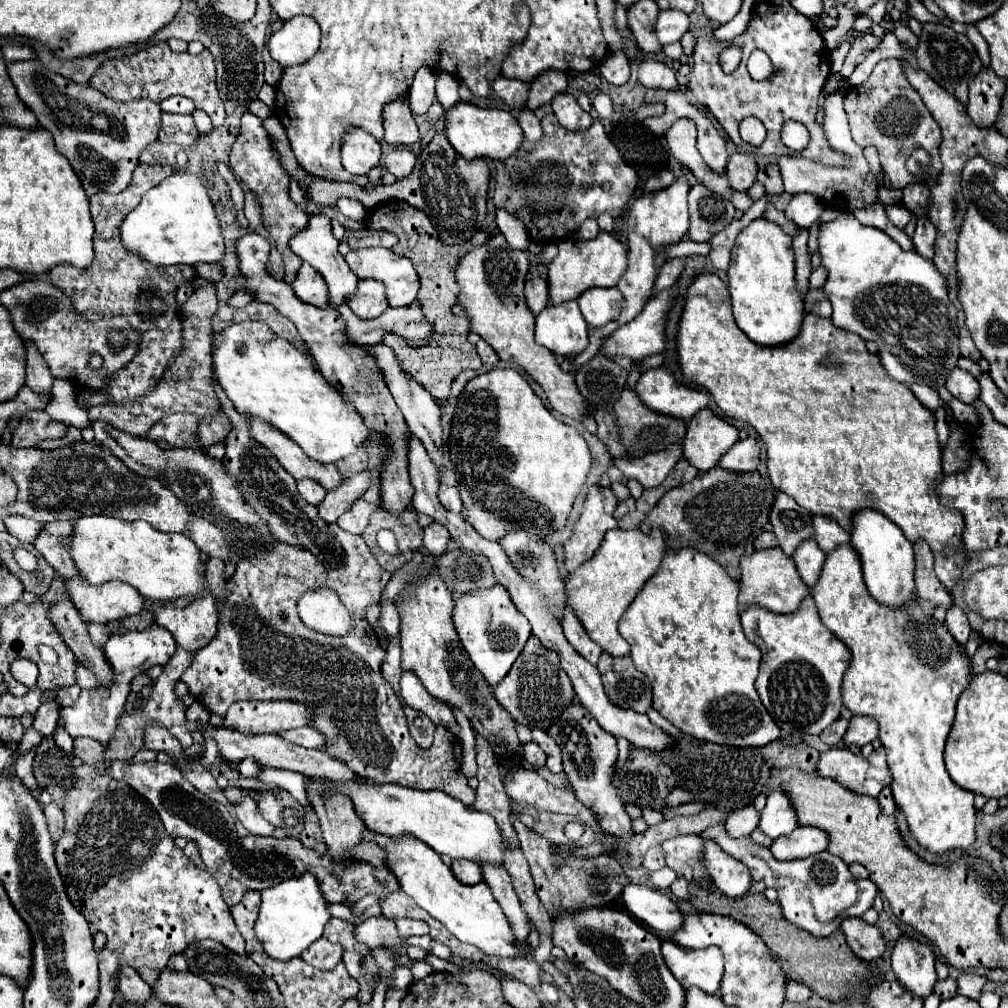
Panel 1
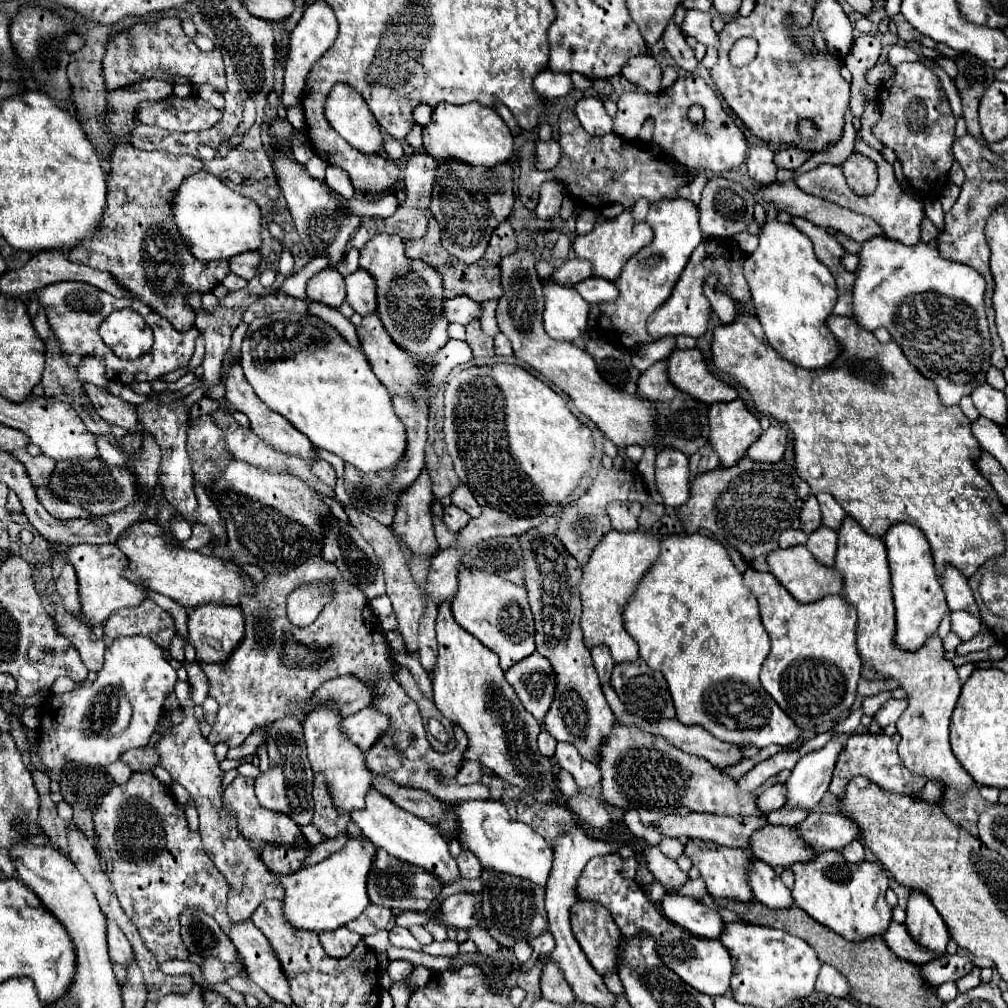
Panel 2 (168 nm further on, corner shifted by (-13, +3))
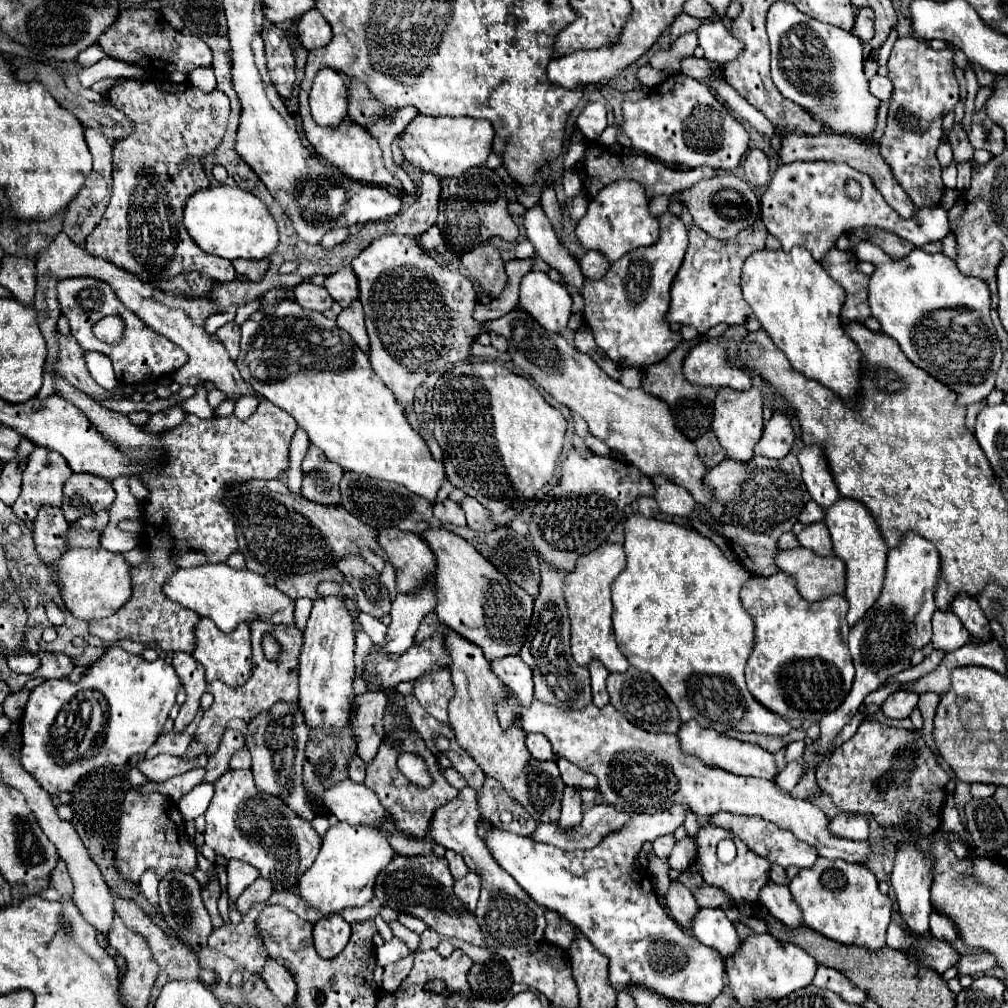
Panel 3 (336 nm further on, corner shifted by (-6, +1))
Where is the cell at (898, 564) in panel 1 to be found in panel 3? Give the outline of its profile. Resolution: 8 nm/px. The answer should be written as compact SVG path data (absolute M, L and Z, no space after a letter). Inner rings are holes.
M909 532L897 548L889 550L881 596L877 598L873 608L869 608L869 612L849 630L849 652L855 664L853 688L837 710L821 718L819 722L821 738L815 740L811 746L807 746L803 752L805 768L829 756L835 736L841 732L845 724L851 722L863 698L869 692L875 692L877 688L887 684L891 676L907 670L911 666L913 652L931 642L931 616L937 610L935 586L939 572L941 562L937 548L929 544L929 540L917 536L915 532Z

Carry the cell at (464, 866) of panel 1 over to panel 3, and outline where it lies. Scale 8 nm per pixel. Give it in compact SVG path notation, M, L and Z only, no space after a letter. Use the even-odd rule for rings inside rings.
M447 850L445 858L447 858L447 862L449 862L449 870L451 870L451 874L453 874L455 880L463 878L463 876L469 872L467 866L465 866L465 860L461 858L461 854L457 854L457 852L453 852L453 850Z

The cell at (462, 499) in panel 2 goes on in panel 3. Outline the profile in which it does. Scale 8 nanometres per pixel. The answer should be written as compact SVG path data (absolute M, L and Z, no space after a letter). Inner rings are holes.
M465 498L463 502L461 502L461 506L463 506L463 510L465 510L465 516L467 516L467 524L469 524L469 528L473 528L473 530L479 530L479 532L495 532L499 526L497 524L493 524L493 520L491 520L491 516L489 516L489 510L481 504L481 502L477 502L477 500L473 500L473 498Z

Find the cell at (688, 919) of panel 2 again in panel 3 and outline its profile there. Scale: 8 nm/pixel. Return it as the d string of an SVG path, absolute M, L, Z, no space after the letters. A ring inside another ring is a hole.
M703 908L697 912L691 932L709 948L715 948L723 958L729 958L741 946L741 938L733 922L721 908Z

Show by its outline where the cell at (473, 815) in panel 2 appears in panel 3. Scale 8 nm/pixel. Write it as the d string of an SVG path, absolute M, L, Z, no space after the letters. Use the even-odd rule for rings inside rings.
M673 804L667 810L657 814L633 814L625 828L611 832L589 850L561 850L551 844L535 842L529 836L517 836L513 832L505 832L493 828L485 836L485 844L497 864L515 878L515 882L541 906L557 912L569 924L585 934L585 938L609 960L609 984L615 992L629 990L631 986L645 988L665 1000L687 1002L687 1004L703 1004L707 1006L713 998L717 998L725 986L725 966L723 958L717 950L701 944L693 934L683 930L659 904L653 878L645 868L635 868L637 854L641 852L643 842L651 842L663 834L673 834L683 822L689 806Z

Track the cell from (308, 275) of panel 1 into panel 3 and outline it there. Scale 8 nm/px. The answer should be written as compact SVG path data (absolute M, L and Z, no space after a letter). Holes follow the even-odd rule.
M301 282L299 286L295 286L293 292L295 292L295 302L305 310L325 312L333 304L333 298L329 296L329 292L323 286L313 286L311 282Z

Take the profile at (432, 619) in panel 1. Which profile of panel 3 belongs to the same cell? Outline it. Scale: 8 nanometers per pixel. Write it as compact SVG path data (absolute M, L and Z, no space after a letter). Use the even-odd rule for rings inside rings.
M447 628L445 634L447 652L451 654L451 680L455 686L455 696L449 704L449 720L455 732L459 746L479 764L479 768L499 780L505 792L519 802L535 822L557 822L561 816L561 798L563 798L563 780L557 772L555 762L535 762L525 746L525 732L519 728L501 730L495 704L507 696L503 682L491 672L489 662L485 660L479 646L469 644L459 634Z

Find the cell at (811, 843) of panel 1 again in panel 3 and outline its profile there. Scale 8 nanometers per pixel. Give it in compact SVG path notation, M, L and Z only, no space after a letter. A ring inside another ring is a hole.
M839 814L829 822L831 832L847 840L865 840L869 836L869 822L865 816Z

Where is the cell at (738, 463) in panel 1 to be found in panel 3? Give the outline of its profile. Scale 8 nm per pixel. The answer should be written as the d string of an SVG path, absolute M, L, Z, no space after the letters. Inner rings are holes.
M775 410L771 420L765 424L763 436L755 446L755 454L767 456L767 458L783 458L791 452L791 446L795 442L795 432L791 428L789 418L783 410Z

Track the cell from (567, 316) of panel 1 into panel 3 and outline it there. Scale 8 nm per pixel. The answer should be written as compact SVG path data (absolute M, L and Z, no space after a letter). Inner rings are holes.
M535 270L523 276L517 306L551 332L563 332L571 316L571 296L567 288L553 282L545 272Z

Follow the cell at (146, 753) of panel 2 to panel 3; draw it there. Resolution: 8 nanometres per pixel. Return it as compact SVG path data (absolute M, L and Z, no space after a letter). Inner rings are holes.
M159 754L151 760L141 760L139 770L153 782L165 782L171 780L173 776L185 774L193 768L203 768L207 764L207 756L197 756L197 760L183 760L181 756L171 756L171 754Z

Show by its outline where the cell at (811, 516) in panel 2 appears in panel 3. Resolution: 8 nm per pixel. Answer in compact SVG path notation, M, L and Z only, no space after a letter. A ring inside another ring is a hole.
M809 500L809 504L803 508L801 516L799 516L799 522L803 524L813 524L813 522L821 522L825 516L823 508L819 504L815 504L815 500Z

